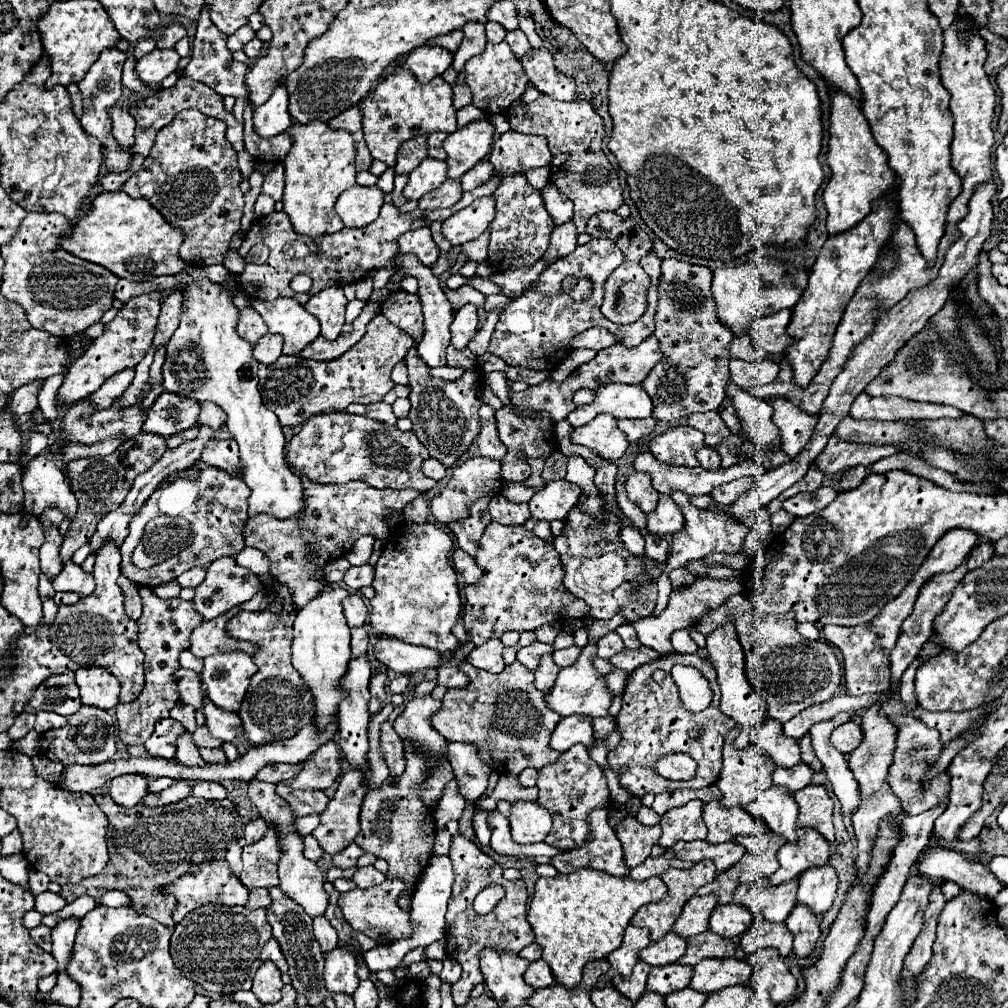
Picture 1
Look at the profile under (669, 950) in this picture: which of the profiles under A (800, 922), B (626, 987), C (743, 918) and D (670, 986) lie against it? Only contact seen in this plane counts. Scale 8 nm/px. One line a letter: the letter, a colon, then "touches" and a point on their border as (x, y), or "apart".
A: apart
B: touches (646, 962)
C: apart
D: touches (664, 964)

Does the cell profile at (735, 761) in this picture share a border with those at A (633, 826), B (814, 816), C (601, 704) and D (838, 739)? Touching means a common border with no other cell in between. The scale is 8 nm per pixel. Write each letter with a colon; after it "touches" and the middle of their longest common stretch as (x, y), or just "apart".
A: apart
B: apart
C: apart
D: apart

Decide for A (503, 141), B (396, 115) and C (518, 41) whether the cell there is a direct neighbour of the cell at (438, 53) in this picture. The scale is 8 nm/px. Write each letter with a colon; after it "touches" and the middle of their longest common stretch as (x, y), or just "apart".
A: apart
B: touches (416, 78)
C: apart

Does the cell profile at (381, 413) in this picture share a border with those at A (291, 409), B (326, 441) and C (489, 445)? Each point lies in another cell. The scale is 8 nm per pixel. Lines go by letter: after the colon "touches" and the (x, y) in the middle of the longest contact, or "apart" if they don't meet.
A: touches (361, 403)
B: touches (370, 417)
C: apart

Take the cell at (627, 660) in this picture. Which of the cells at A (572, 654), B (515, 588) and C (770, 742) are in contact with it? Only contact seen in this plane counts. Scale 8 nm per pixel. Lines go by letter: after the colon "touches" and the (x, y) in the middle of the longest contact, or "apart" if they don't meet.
A: apart
B: apart
C: apart

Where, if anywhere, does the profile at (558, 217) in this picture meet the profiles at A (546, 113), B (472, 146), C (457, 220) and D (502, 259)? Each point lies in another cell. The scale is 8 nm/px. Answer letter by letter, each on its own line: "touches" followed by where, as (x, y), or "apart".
A: touches (566, 197)
B: apart
C: apart
D: touches (546, 210)

